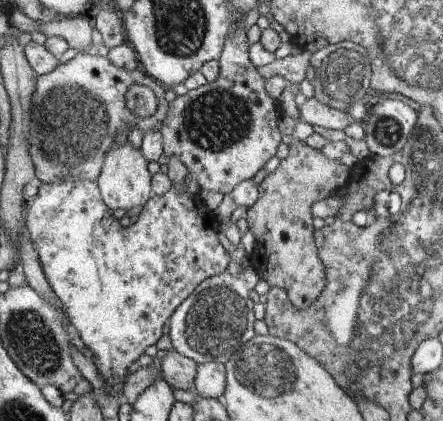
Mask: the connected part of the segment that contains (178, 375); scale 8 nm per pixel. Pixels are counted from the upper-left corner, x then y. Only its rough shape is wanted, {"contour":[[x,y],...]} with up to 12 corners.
{"contour":[[172,348],[160,360],[172,389],[194,391],[197,362]]}

